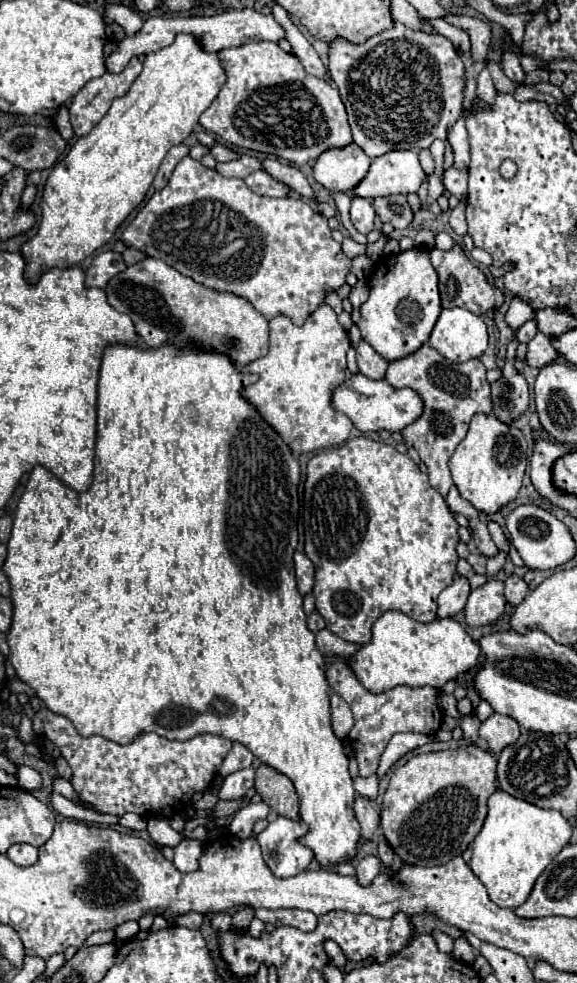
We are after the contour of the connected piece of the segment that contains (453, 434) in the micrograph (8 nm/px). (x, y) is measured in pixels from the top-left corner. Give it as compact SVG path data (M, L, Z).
M422 344L416 352L392 360L384 380L394 388L412 388L424 402L422 416L402 430L402 438L406 446L414 448L422 462L428 466L430 484L446 496L452 488L452 476L448 468L448 460L456 450L458 442L466 436L470 418L476 412L492 412L490 384L486 382L486 368L478 358L468 362L450 362L440 356L430 344Z

